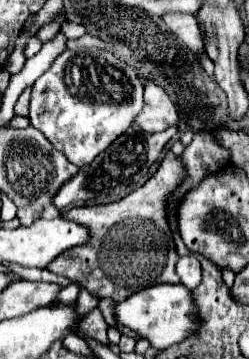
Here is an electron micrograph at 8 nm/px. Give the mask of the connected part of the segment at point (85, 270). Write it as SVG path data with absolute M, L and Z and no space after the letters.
M168 152L156 174L126 198L112 204L82 206L64 212L64 218L80 222L88 228L90 240L62 252L56 260L52 260L52 264L48 264L48 270L54 274L70 276L98 300L112 298L116 302L122 302L134 292L150 288L152 284L178 284L180 280L174 272L178 254L166 222L166 198L182 180L184 166L180 164L178 156L172 156L172 152Z

